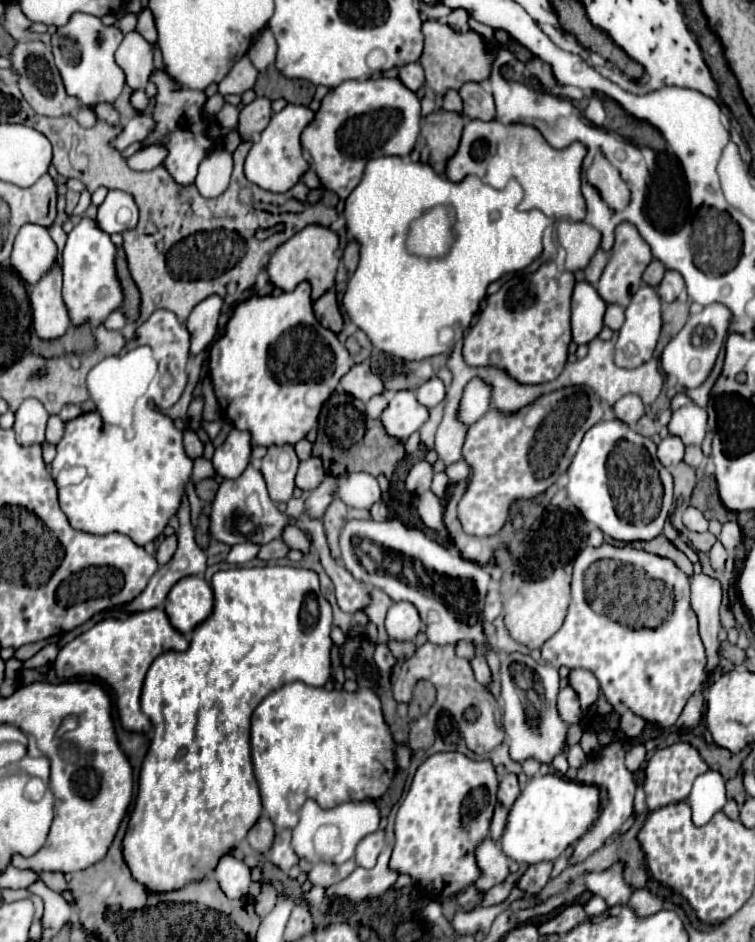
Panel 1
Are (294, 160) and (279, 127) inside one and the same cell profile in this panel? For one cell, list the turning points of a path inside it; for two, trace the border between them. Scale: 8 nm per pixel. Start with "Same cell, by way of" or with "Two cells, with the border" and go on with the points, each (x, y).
Same cell, by way of (289, 144)

